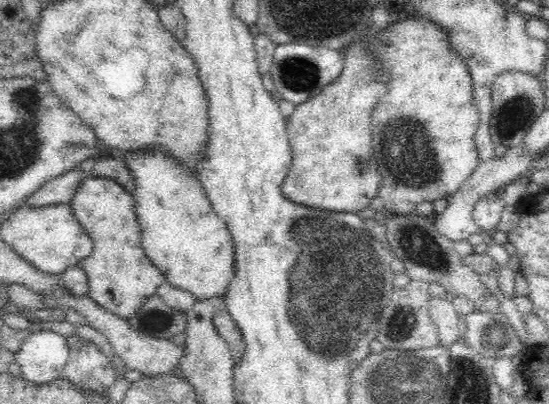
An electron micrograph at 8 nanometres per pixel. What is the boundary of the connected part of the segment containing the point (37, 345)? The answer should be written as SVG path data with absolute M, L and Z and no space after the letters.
M41 330L29 333L22 348L16 353L16 361L22 371L21 378L36 385L46 385L61 379L62 372L69 360L68 340L61 333Z

